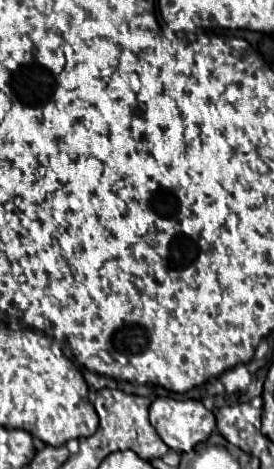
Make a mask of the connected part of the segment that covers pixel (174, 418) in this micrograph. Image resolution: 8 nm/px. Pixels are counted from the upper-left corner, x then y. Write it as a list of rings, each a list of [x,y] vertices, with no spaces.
[[[158,397],[150,405],[150,421],[152,421],[152,427],[160,433],[160,439],[178,453],[190,451],[194,445],[206,441],[216,427],[214,413],[208,411],[200,401],[194,401],[194,399],[176,401],[172,397]]]

